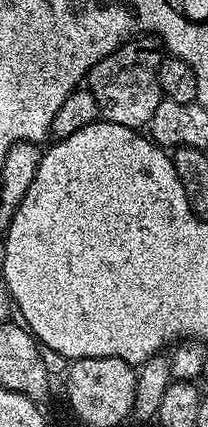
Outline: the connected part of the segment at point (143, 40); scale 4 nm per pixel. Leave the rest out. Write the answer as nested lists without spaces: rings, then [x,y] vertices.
[[[142,35],[129,39],[127,43],[102,57],[98,65],[91,67],[86,87],[92,92],[94,101],[98,101],[100,119],[133,129],[147,128],[150,117],[154,117],[154,109],[158,109],[162,98],[158,85],[158,69],[165,57],[159,39]]]

